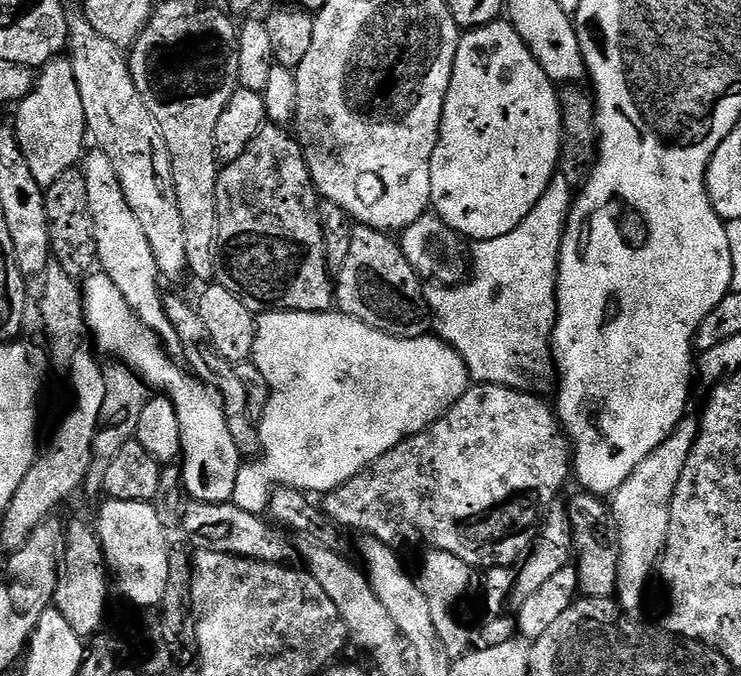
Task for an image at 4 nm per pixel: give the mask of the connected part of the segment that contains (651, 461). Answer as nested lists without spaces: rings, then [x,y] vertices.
[[[692,414],[685,415],[680,424],[642,463],[622,482],[622,486],[611,497],[610,511],[618,531],[620,545],[620,586],[618,603],[625,612],[632,614],[644,604],[644,587],[648,575],[653,575],[654,562],[659,561],[664,551],[664,539],[670,526],[670,506],[674,490],[678,490],[678,478],[686,470],[690,452],[700,433],[700,420]]]

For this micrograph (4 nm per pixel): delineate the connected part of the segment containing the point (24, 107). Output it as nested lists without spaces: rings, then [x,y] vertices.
[[[57,58],[39,69],[30,94],[19,101],[16,110],[14,127],[18,146],[22,146],[22,154],[26,154],[26,162],[38,186],[47,190],[54,186],[54,182],[58,182],[58,178],[62,178],[62,174],[66,174],[66,170],[77,167],[86,152],[86,110],[82,110],[82,94],[78,94],[78,82],[74,78],[71,59]]]

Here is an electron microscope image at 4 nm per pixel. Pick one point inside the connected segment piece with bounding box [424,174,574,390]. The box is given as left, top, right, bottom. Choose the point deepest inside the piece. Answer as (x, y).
(500, 320)

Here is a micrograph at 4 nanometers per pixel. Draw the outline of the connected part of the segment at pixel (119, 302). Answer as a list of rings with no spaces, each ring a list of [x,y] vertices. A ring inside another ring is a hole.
[[[92,274],[83,281],[84,323],[87,331],[96,339],[95,347],[123,362],[140,377],[149,389],[163,394],[174,402],[178,410],[178,424],[182,426],[182,488],[189,492],[192,500],[201,500],[211,504],[229,503],[238,482],[242,457],[238,446],[234,446],[234,437],[230,435],[230,426],[226,426],[224,406],[215,392],[206,384],[201,384],[195,376],[183,367],[175,364],[160,337],[156,336],[130,310],[122,290],[110,282],[103,274]]]

